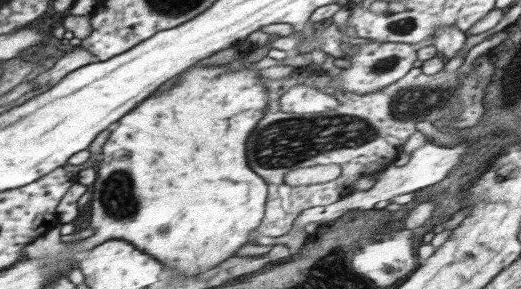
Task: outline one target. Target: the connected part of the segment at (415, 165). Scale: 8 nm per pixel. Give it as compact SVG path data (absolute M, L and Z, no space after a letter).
M427 142L422 147L414 149L409 155L409 160L405 165L394 166L390 163L379 172L377 179L371 183L367 183L365 188L353 191L348 190L345 195L342 195L338 201L330 203L326 206L315 206L306 209L302 212L301 225L306 223L314 222L316 225L320 226L328 222L333 222L336 218L340 218L345 215L348 211L354 209L360 209L361 211L368 211L373 208L373 206L379 201L388 201L391 197L395 195L402 195L402 193L412 193L422 189L423 187L428 187L428 185L434 185L448 173L450 169L460 161L460 158L464 156L465 147L469 142L462 142L450 149L446 146L433 145Z

